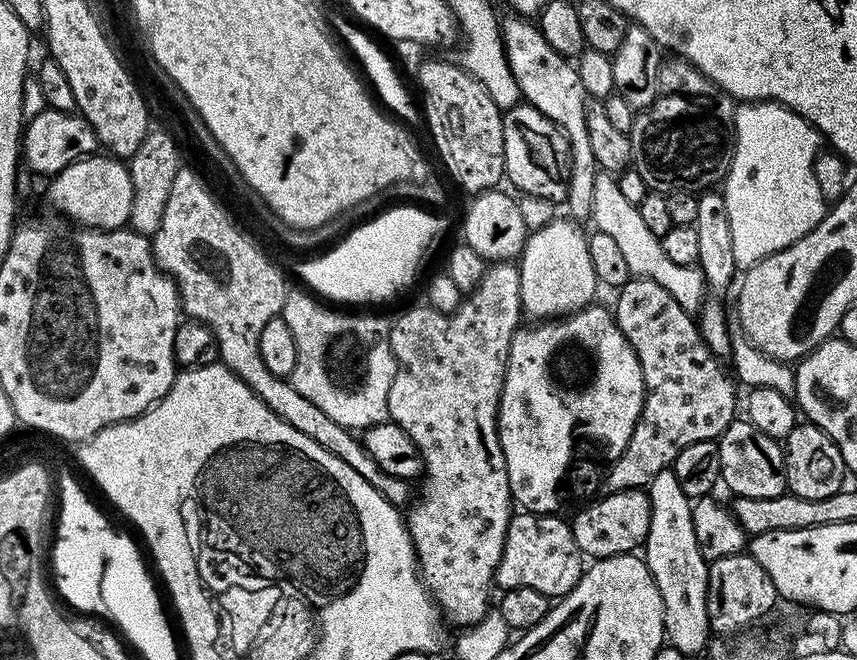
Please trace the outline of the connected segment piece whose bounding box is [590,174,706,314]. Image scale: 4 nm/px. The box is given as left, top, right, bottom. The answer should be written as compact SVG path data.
M597 175L594 182L594 206L590 220L591 223L596 223L593 224L595 231L610 234L610 238L614 238L625 261L630 265L633 276L645 276L658 282L658 286L674 294L674 299L677 300L678 306L682 306L682 310L693 314L699 313L706 300L706 285L699 267L678 266L670 258L666 258L660 245L660 237L650 234L650 229L642 223L642 214L638 214L636 205L631 204L622 195L619 179L615 175Z

